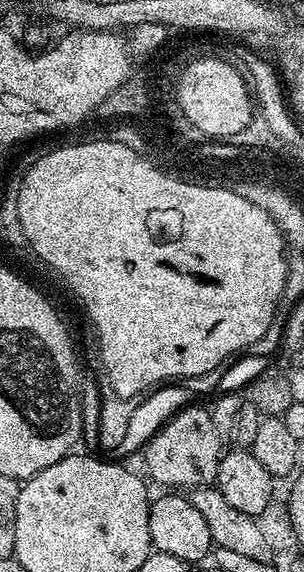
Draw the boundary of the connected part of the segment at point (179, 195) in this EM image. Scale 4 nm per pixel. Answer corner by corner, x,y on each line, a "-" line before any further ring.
112,141
64,144
49,154
41,153
36,162
27,167
18,190
18,220
22,224
25,243
29,247
36,246
37,256
46,265
53,266
64,277
65,284
80,297
80,302
96,329
96,338
100,341
100,362
104,365
103,381
118,396
129,400
135,399
135,394
143,395
149,388
156,388
173,380
200,378
211,370
219,371
233,356
247,351
256,340
267,335
271,322
278,318
279,297
282,296
287,282
288,255
285,253
283,234
262,209
226,187
200,186
191,180
183,182
182,179
175,178
178,177
175,173
160,166
159,170
154,163
147,160
149,159
143,153

